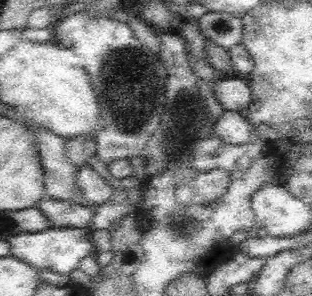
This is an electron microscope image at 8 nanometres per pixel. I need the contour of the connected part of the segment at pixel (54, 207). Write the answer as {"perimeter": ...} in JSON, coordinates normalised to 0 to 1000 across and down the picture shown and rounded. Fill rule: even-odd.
{"perimeter":[[[141,666],[115,696],[163,747],[170,770],[285,774],[298,733],[298,713],[279,703],[276,686],[250,689],[231,676]]]}

